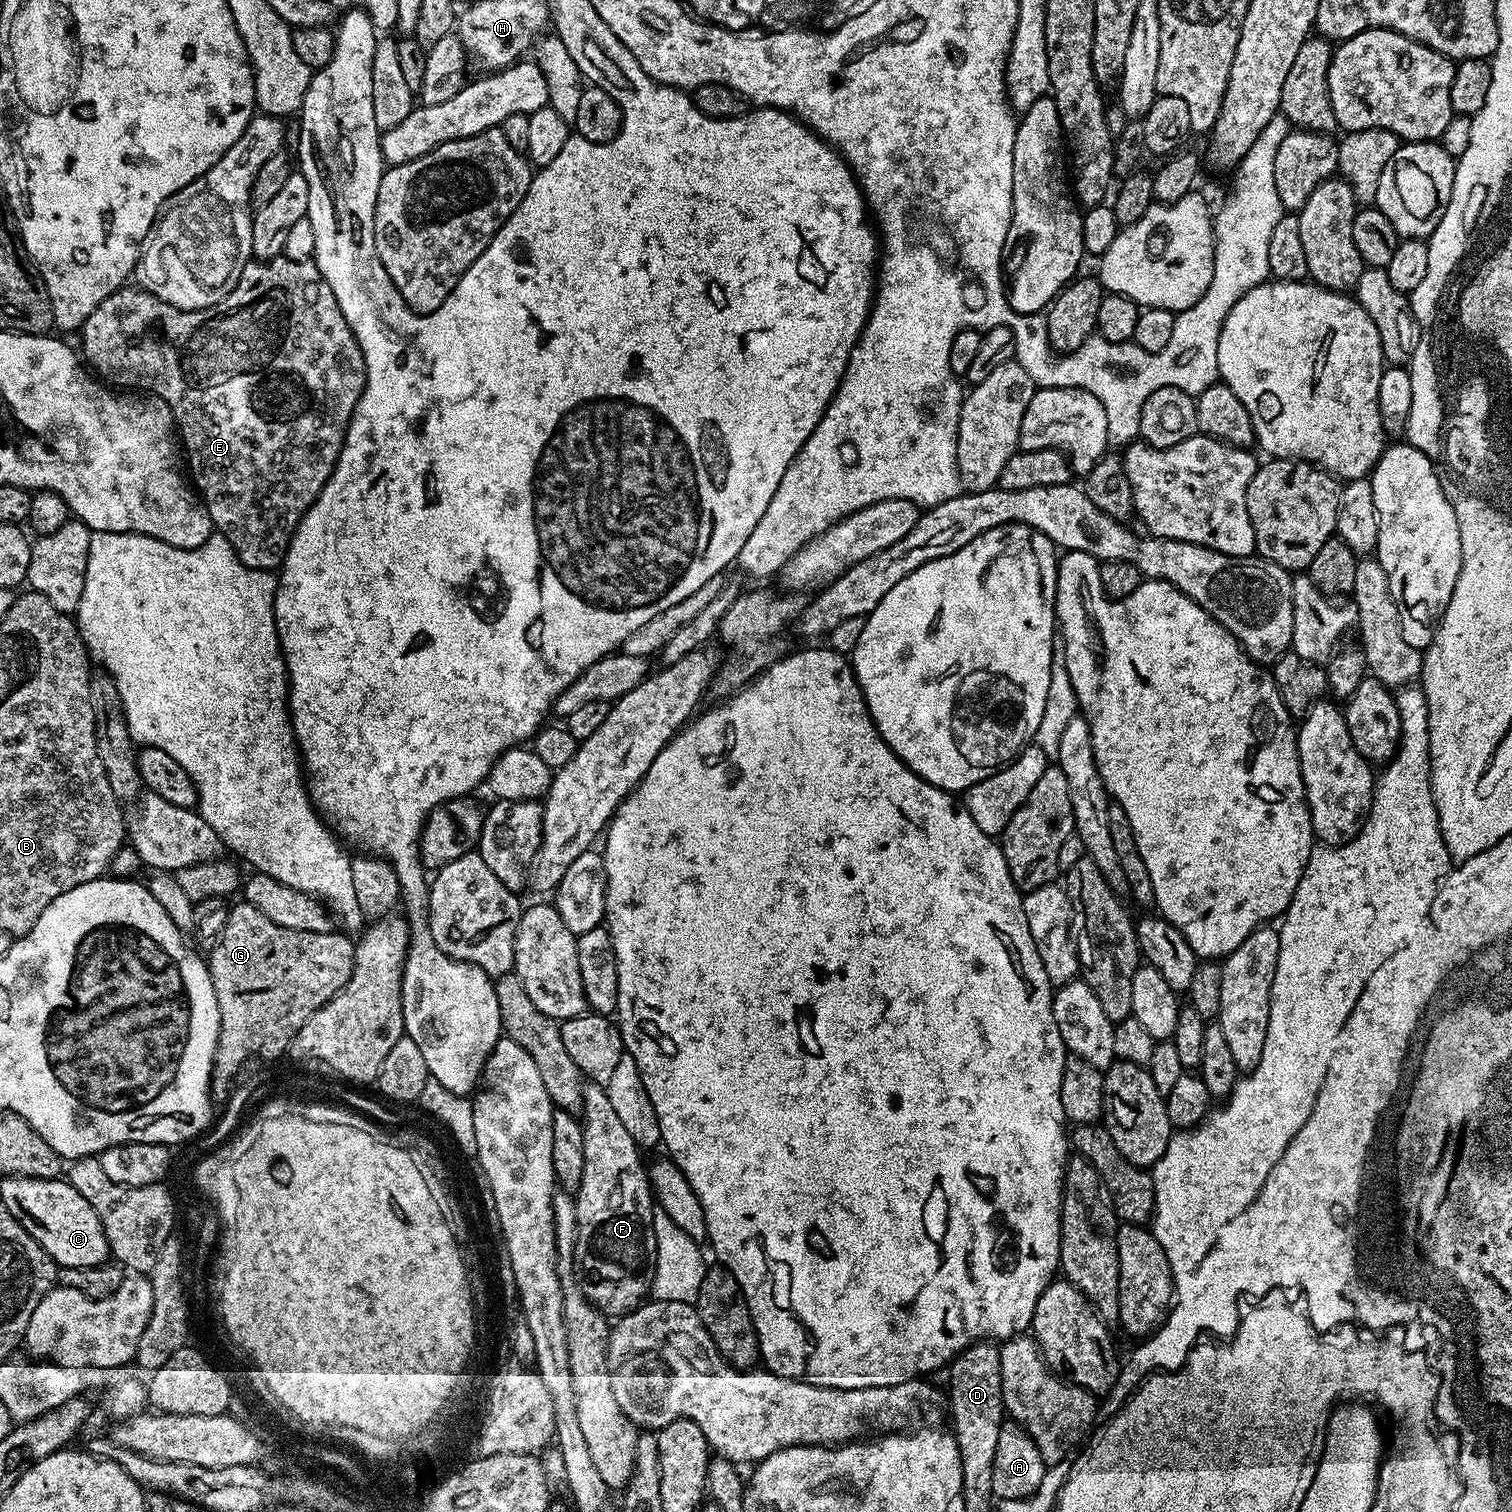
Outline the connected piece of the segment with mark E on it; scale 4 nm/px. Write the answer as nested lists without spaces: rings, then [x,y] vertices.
[[[283,254],[275,256],[272,260],[253,259],[242,270],[238,286],[234,286],[234,290],[230,290],[230,294],[226,294],[222,302],[202,312],[187,312],[175,308],[142,287],[125,286],[107,296],[86,317],[82,335],[84,335],[83,359],[97,377],[105,381],[113,380],[108,382],[113,385],[121,384],[124,387],[121,389],[124,390],[141,388],[144,394],[151,394],[155,399],[165,400],[168,403],[175,427],[178,429],[179,443],[186,453],[186,468],[190,473],[191,483],[200,499],[204,501],[204,508],[210,514],[213,529],[230,541],[238,558],[248,568],[279,569],[284,562],[284,555],[290,546],[292,536],[296,533],[296,527],[300,525],[301,518],[318,498],[322,486],[326,486],[338,462],[340,452],[344,449],[348,423],[358,406],[358,398],[364,393],[366,382],[366,366],[362,350],[346,318],[342,318],[342,310],[338,306],[338,298],[334,298],[334,290],[330,290],[316,263],[312,260],[291,260]]]

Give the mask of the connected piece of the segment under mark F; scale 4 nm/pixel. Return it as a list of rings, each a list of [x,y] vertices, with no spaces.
[[[585,1083],[584,1086],[584,1106],[582,1109],[582,1123],[584,1126],[584,1137],[582,1138],[582,1151],[586,1154],[586,1166],[582,1170],[582,1182],[580,1188],[574,1193],[576,1202],[576,1245],[572,1251],[571,1263],[576,1264],[576,1280],[580,1293],[588,1299],[590,1303],[604,1313],[608,1318],[620,1318],[625,1313],[635,1311],[641,1304],[649,1299],[652,1290],[652,1279],[656,1273],[656,1235],[652,1229],[652,1214],[654,1211],[654,1197],[652,1194],[652,1185],[648,1182],[648,1173],[646,1171],[645,1161],[640,1161],[642,1156],[641,1149],[636,1147],[634,1138],[626,1131],[626,1126],[622,1126],[618,1114],[614,1111],[614,1106],[610,1106],[605,1085]]]

